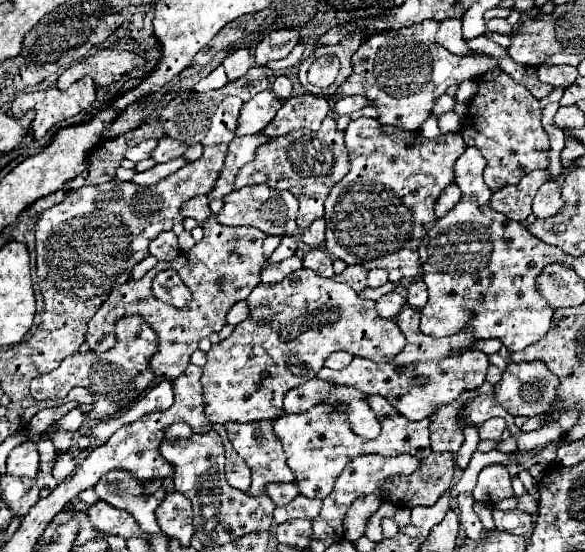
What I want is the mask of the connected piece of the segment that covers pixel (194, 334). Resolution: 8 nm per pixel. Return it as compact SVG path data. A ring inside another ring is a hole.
M210 216L202 224L202 230L204 230L204 238L198 244L194 244L194 248L182 252L172 262L158 262L150 272L146 272L142 280L128 280L126 284L118 286L108 294L108 298L102 302L98 312L88 322L86 344L90 346L90 350L94 352L110 350L116 344L116 336L114 336L116 320L120 320L120 316L126 314L140 314L158 336L158 350L156 356L152 356L150 360L150 368L156 374L156 378L174 380L186 370L192 352L198 350L198 342L210 336L212 332L222 330L222 326L226 324L228 308L238 300L246 300L250 290L260 284L260 268L266 262L262 254L262 242L266 238L264 232L250 226L242 226L242 228L224 226L216 220L216 216ZM166 268L174 268L190 288L192 302L188 306L174 308L162 304L152 296L150 292L152 280L160 270ZM220 278L226 280L222 286L218 286Z

